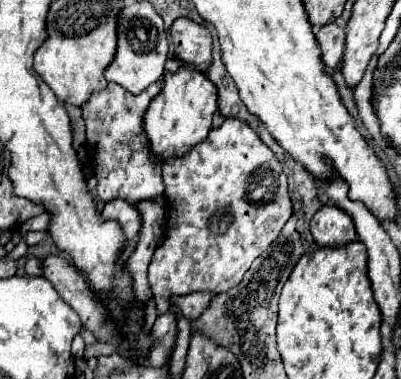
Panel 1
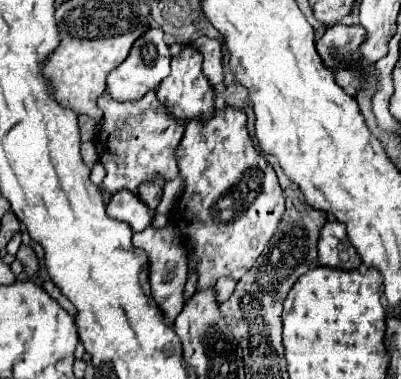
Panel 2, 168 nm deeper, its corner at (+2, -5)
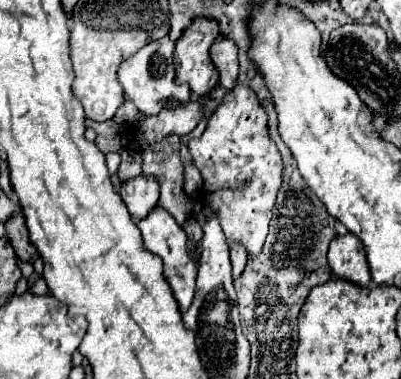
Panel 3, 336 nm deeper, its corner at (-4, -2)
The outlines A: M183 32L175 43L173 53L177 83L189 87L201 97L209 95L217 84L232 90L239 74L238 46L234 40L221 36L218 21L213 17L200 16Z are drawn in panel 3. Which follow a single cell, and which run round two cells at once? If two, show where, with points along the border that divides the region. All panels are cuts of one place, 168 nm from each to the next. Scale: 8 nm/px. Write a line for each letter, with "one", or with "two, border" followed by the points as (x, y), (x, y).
A: two, border (220, 36), (209, 48), (209, 57), (217, 68), (219, 83)

